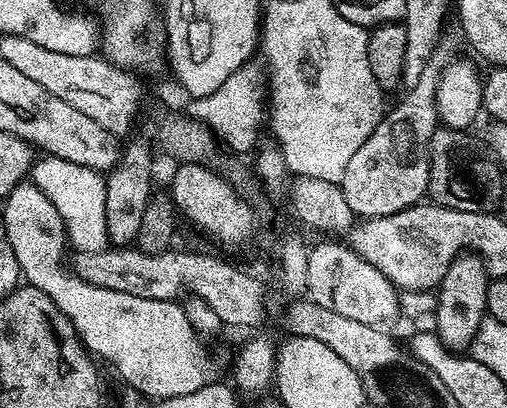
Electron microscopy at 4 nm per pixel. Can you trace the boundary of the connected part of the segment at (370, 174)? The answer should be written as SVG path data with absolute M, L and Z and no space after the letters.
M435 61L426 64L426 68L411 83L412 91L393 108L381 117L380 125L368 137L366 144L362 144L358 152L351 157L345 168L345 175L338 183L344 194L346 204L350 204L353 215L361 219L381 218L390 216L394 212L402 212L406 208L417 205L420 197L428 194L428 143L432 133L438 129L436 116L436 89L440 79L441 67Z

